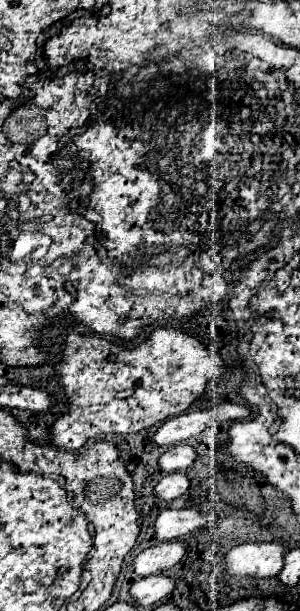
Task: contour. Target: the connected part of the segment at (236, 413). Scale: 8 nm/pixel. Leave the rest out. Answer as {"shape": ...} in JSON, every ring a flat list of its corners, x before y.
{"shape":[[221,404,221,408,209,408,209,410,197,410,197,412,185,412,177,418,169,418,163,422,163,426,155,432,153,442,157,446,173,446,183,444,191,436,201,434,203,430,211,426,221,426,225,422,245,420,251,416,249,406,245,404]]}

